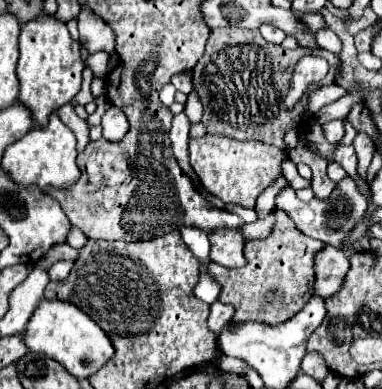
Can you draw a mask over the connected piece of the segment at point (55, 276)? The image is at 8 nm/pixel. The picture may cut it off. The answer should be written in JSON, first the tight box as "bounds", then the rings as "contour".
{"bounds":[50,261,72,281],"contour":[[[56,261],[50,267],[50,279],[52,281],[64,281],[72,269],[72,261]]]}

